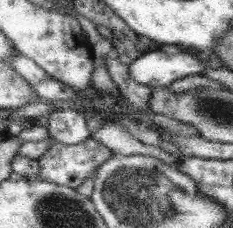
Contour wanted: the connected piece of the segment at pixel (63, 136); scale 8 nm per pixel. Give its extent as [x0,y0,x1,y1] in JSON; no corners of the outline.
[45,106,91,144]

